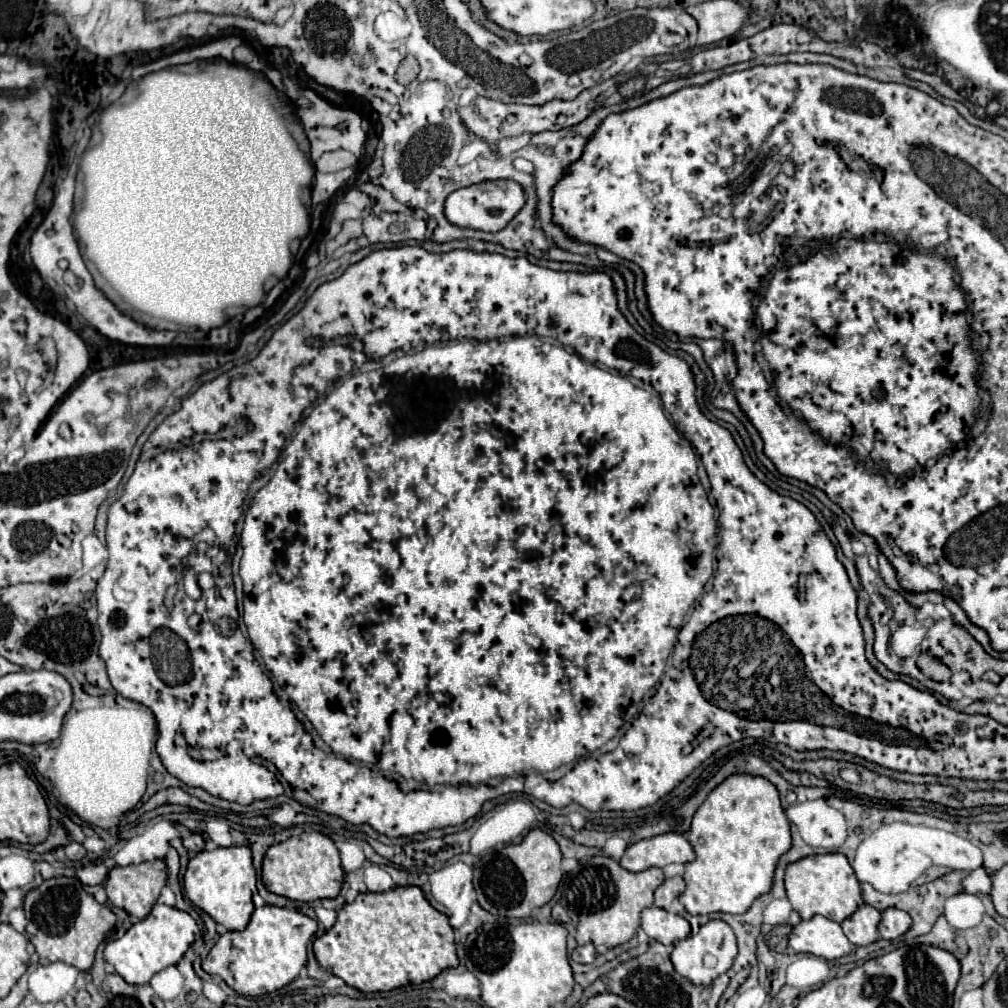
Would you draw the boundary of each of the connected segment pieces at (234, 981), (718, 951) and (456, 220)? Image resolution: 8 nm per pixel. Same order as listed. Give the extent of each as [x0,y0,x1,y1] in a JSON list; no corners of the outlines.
[[202,906,318,996],[670,920,736,984],[444,180,526,232]]

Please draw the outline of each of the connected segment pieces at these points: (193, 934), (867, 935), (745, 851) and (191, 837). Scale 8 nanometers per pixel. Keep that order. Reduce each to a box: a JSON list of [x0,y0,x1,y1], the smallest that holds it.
[[104,904,200,984],[842,904,880,946],[680,774,790,914],[182,834,204,852]]

